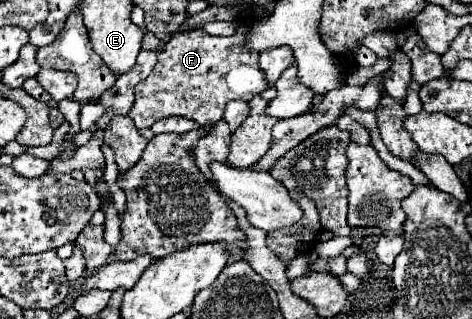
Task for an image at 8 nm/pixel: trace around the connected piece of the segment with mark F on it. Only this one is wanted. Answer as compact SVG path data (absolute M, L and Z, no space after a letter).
M239 24L237 34L229 38L209 36L203 28L187 28L187 30L175 32L171 40L165 44L163 52L157 54L157 64L151 70L151 76L141 80L135 88L135 104L127 114L135 122L135 126L151 128L153 122L173 116L173 114L191 118L199 122L199 126L205 126L209 122L217 122L219 118L223 118L223 110L227 102L231 100L249 102L253 96L269 88L269 84L265 84L267 80L263 78L263 70L259 68L259 54L247 52L247 48L243 48L243 26L245 24Z

